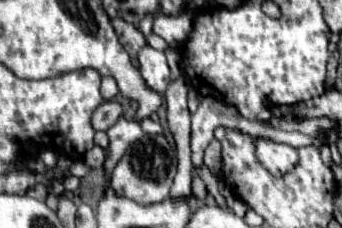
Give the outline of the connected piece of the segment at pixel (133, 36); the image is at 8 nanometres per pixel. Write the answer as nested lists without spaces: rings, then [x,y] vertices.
[[[114,18],[114,20],[112,20],[112,26],[114,26],[114,30],[116,30],[118,38],[120,38],[120,44],[122,44],[124,50],[130,54],[130,58],[132,58],[132,62],[134,62],[134,66],[136,66],[136,64],[138,64],[138,62],[136,62],[136,54],[140,52],[140,48],[146,46],[144,34],[138,30],[138,26],[128,24],[126,20],[120,20],[120,18]]]

